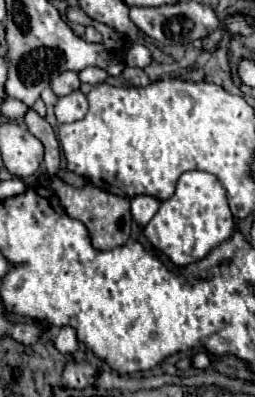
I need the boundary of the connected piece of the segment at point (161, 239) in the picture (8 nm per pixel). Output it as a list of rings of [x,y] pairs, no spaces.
[[[196,170],[184,172],[178,178],[174,196],[164,200],[154,218],[144,226],[146,240],[164,256],[168,256],[170,262],[178,268],[202,260],[208,252],[212,252],[232,234],[234,234],[234,218],[228,208],[226,190],[222,188],[216,176]]]

